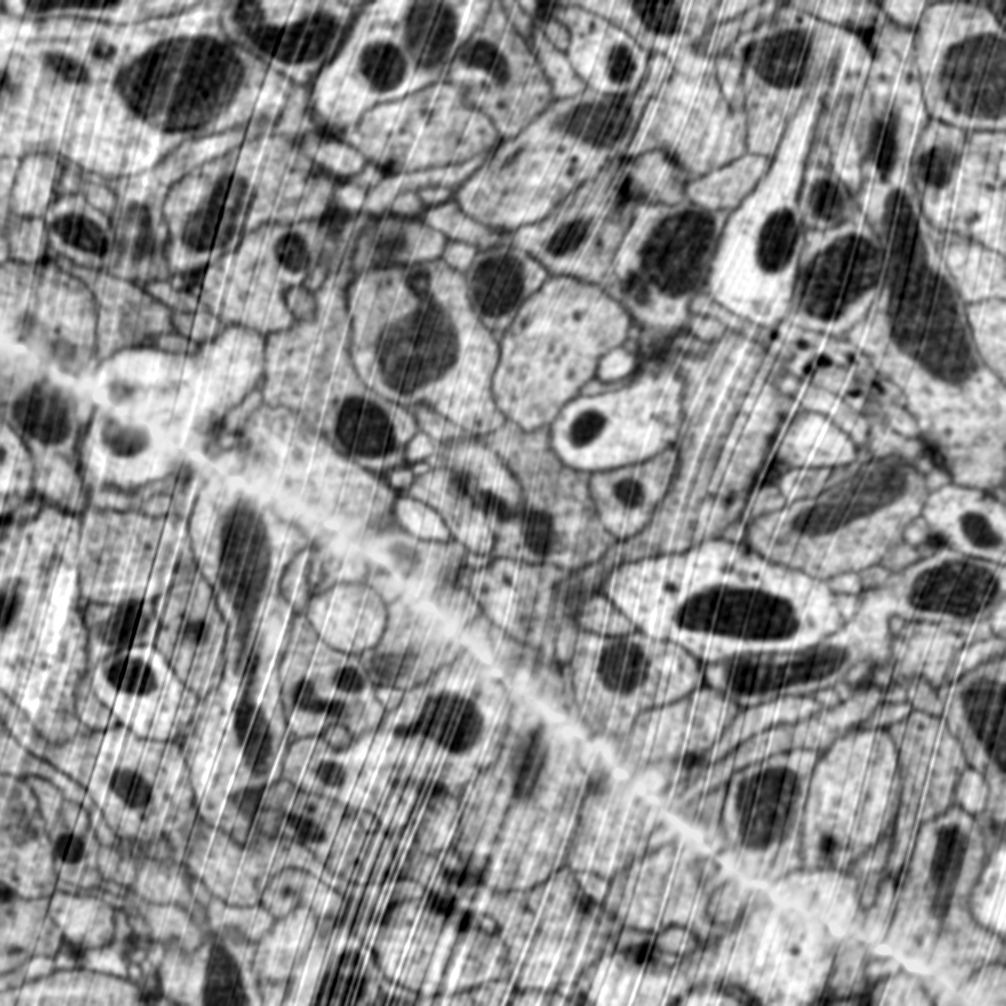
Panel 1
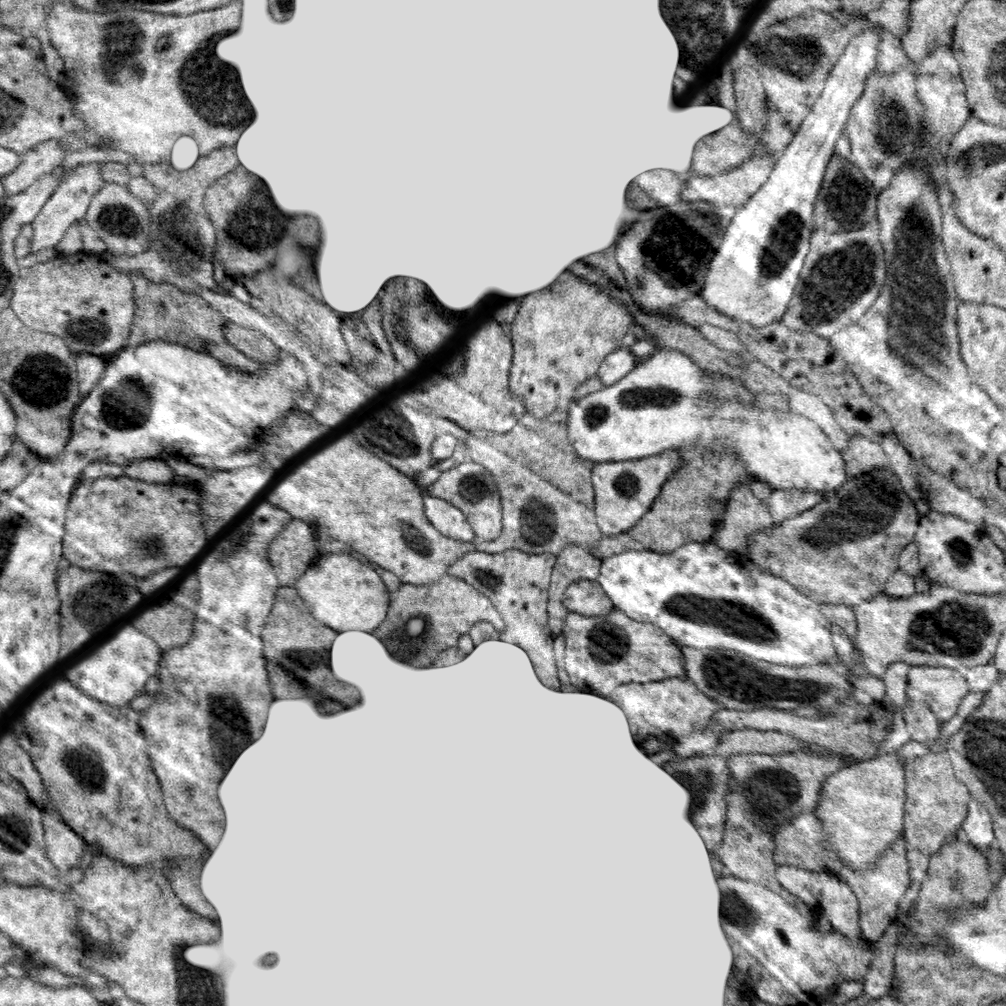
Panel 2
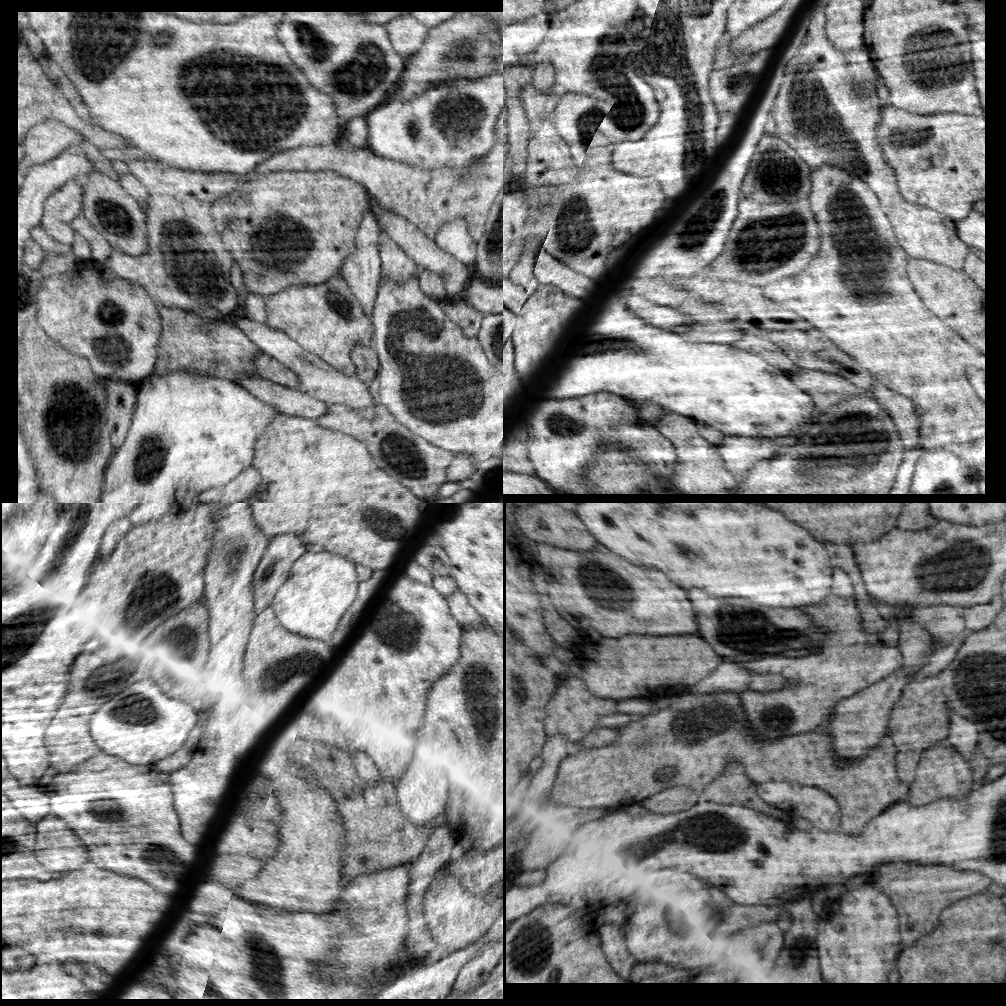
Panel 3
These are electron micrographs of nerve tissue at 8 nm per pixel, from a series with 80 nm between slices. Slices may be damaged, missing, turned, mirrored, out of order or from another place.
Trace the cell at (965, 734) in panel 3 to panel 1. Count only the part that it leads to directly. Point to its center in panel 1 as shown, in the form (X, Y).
(971, 793)

